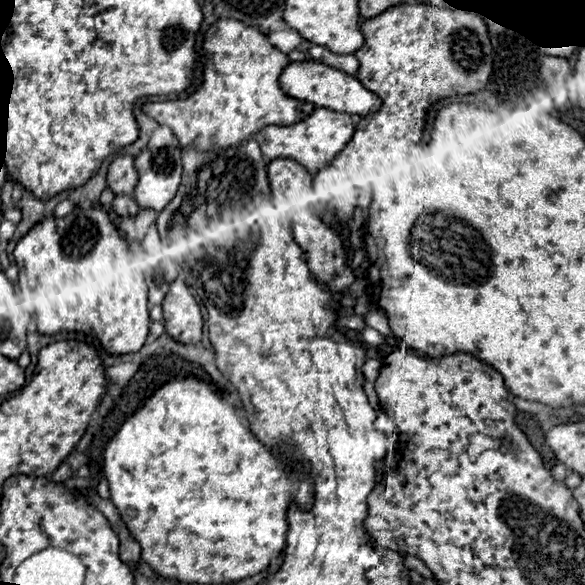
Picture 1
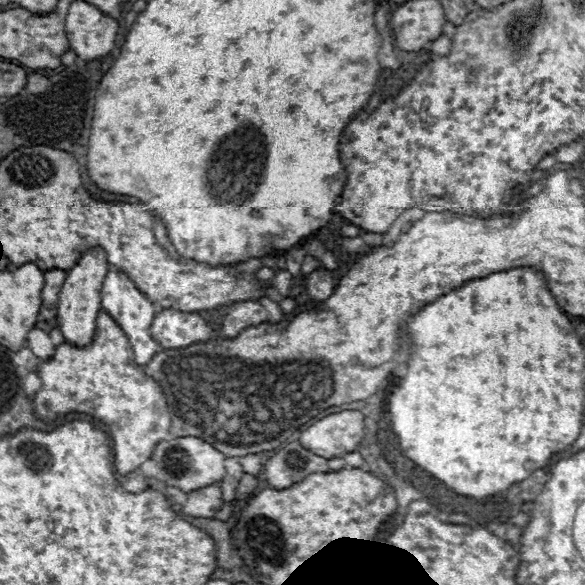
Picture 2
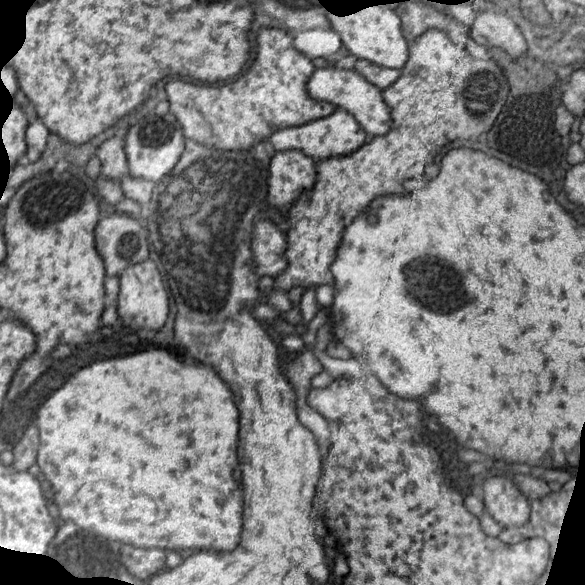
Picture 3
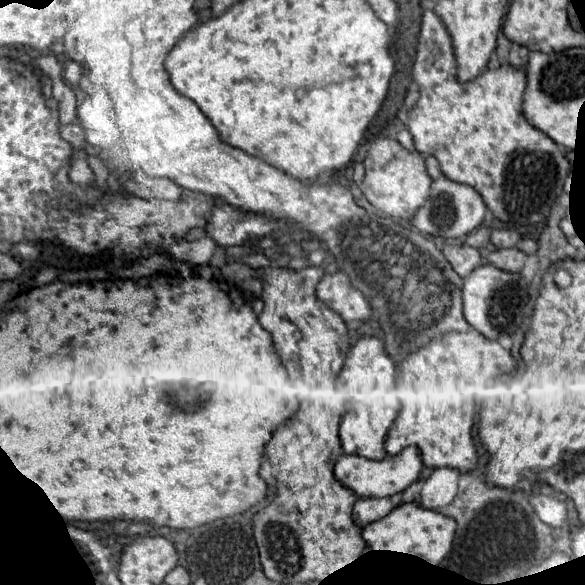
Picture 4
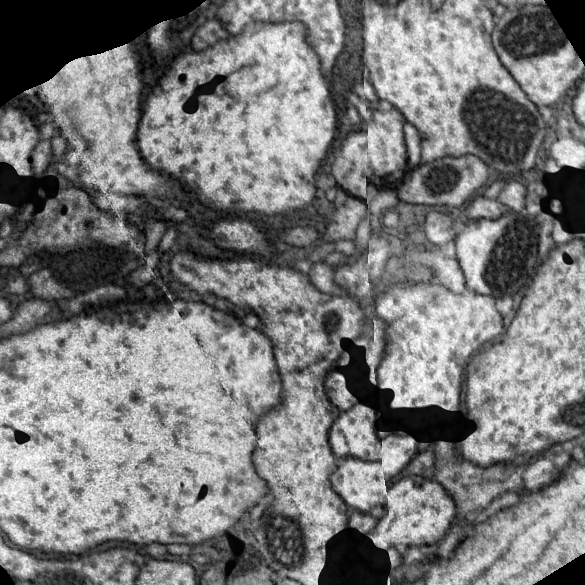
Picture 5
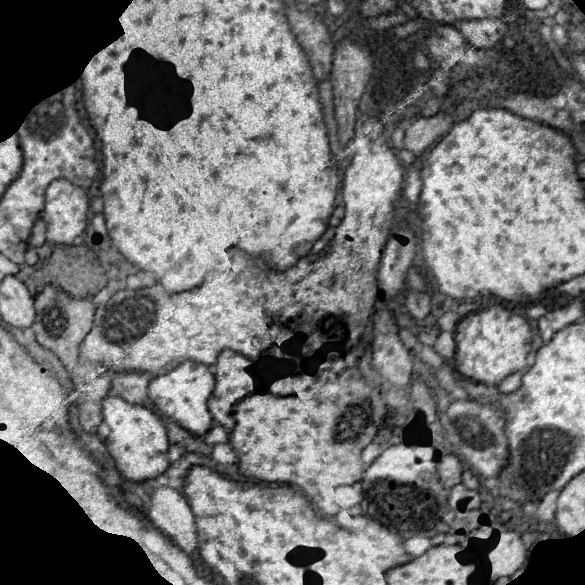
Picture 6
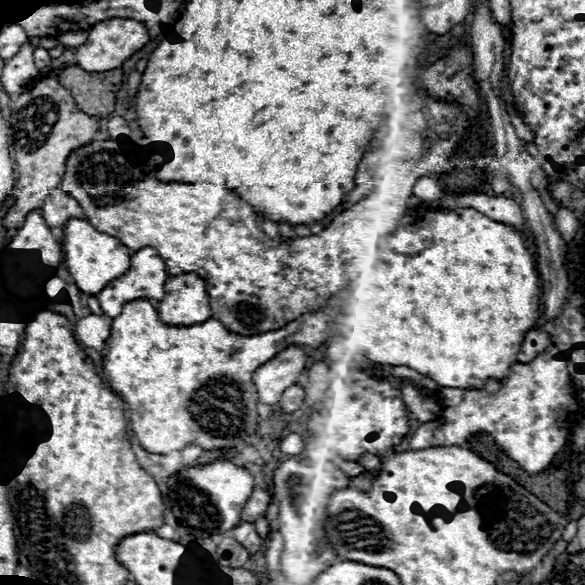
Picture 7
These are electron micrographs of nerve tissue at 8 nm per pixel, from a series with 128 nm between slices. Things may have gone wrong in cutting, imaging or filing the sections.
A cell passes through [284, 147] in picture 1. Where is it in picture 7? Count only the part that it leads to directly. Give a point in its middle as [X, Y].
[147, 279]

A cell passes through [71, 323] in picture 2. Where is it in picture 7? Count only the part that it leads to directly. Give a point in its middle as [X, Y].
[92, 258]

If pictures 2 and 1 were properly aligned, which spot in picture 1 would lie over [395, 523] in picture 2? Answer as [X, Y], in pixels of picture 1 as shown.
[82, 371]

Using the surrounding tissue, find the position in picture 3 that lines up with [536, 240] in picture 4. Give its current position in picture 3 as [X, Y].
[72, 167]

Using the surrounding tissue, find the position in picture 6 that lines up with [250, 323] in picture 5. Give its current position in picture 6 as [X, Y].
[316, 245]

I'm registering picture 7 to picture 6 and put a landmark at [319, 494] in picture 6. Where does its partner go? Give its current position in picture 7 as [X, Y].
[135, 420]

